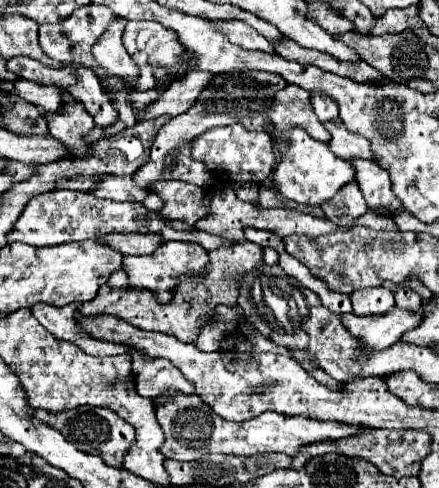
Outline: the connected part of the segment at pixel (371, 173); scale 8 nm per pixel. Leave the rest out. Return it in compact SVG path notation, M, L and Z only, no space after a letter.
M355 159L351 163L357 171L355 179L359 183L359 189L371 211L375 211L377 215L381 215L383 211L393 211L393 215L403 211L401 201L391 191L389 173L385 173L385 169L381 169L373 161L363 161L363 159Z

